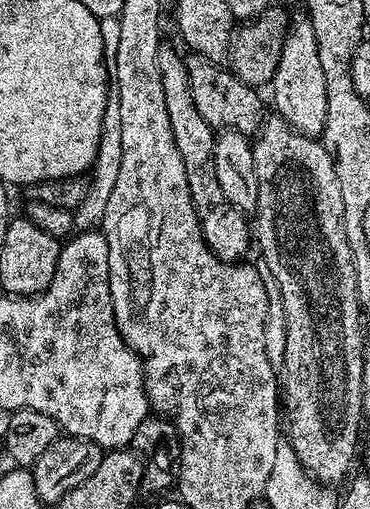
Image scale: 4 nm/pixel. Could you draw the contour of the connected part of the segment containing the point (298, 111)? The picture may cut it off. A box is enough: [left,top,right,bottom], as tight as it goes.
[271,19,327,138]

